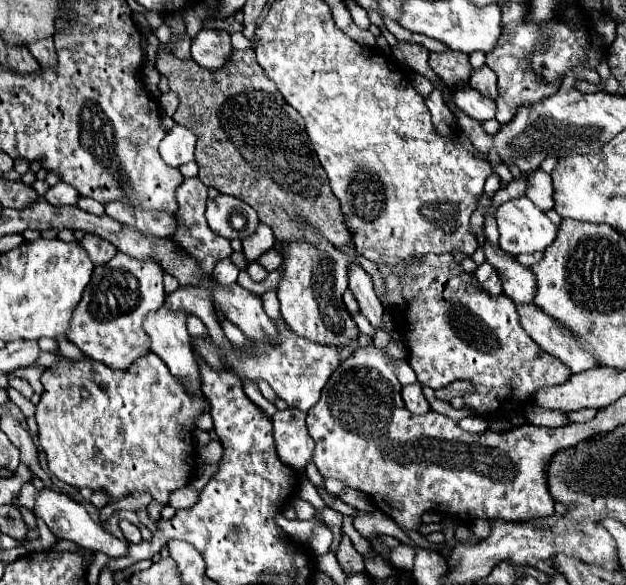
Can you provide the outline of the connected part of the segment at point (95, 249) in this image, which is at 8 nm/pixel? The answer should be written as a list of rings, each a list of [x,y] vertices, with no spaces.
[[[86,234],[86,236],[82,238],[80,246],[88,252],[90,260],[92,260],[96,266],[106,264],[106,262],[112,260],[114,254],[116,254],[116,248],[114,248],[112,244],[108,244],[106,240],[100,240],[98,236],[90,236],[90,234]]]

